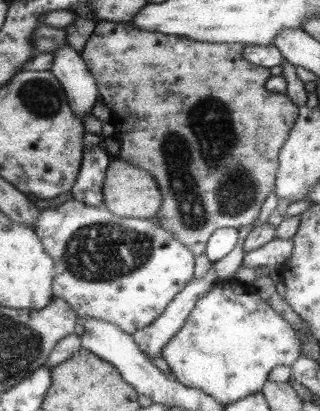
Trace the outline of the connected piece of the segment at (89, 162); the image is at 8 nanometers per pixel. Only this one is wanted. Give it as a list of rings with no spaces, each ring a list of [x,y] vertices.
[[[98,145],[84,153],[82,170],[79,171],[77,182],[71,193],[77,201],[91,207],[104,206],[103,181],[110,166],[111,157]]]

